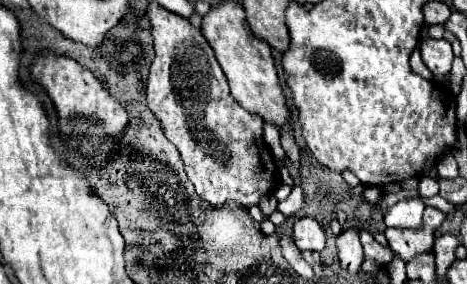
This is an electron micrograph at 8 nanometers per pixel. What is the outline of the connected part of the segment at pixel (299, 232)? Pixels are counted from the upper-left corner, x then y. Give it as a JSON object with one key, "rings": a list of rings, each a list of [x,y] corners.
{"rings":[[[301,217],[293,225],[293,241],[301,251],[321,251],[325,247],[325,233],[313,217]]]}

